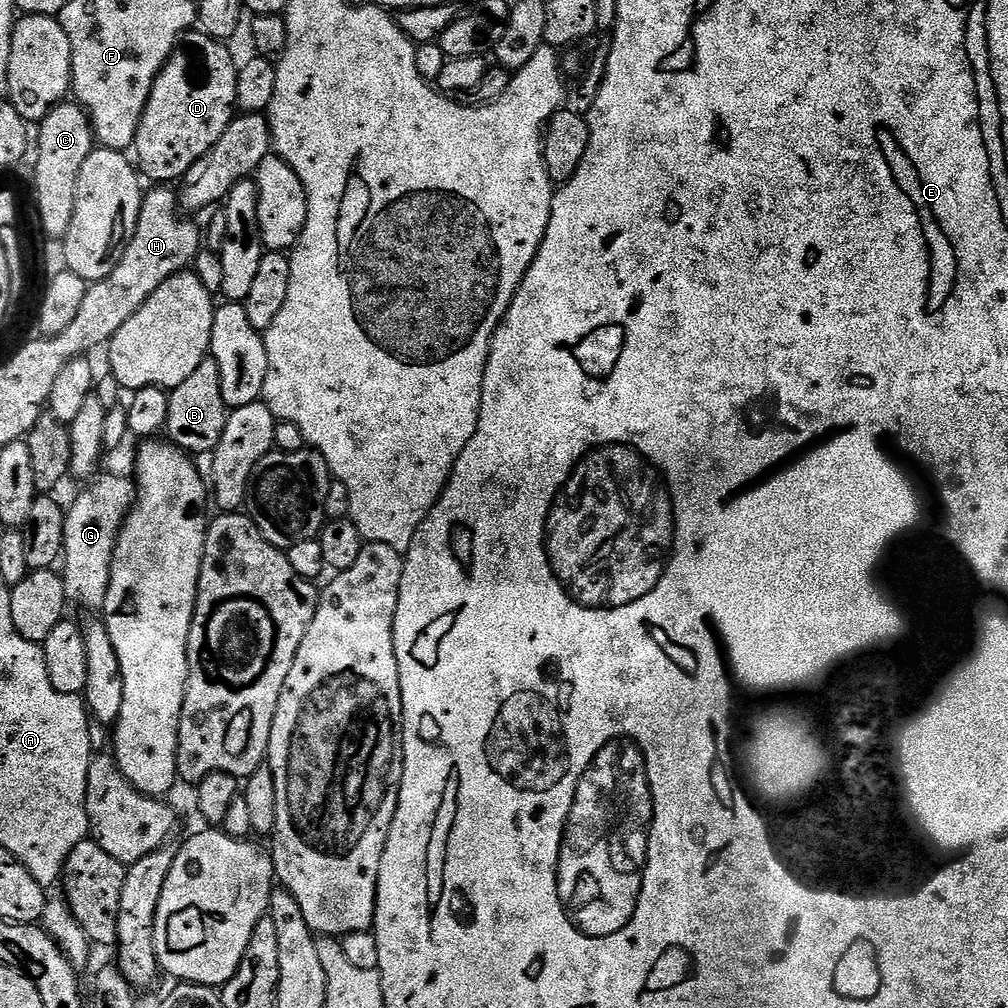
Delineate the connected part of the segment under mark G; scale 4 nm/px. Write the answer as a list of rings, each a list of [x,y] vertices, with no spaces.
[[[106,476],[95,479],[78,498],[67,507],[64,517],[64,551],[62,553],[62,575],[64,589],[71,605],[76,604],[86,610],[101,611],[104,607],[106,594],[109,593],[110,570],[112,569],[113,550],[120,535],[120,528],[128,516],[129,510],[135,503],[135,485],[120,476]]]

